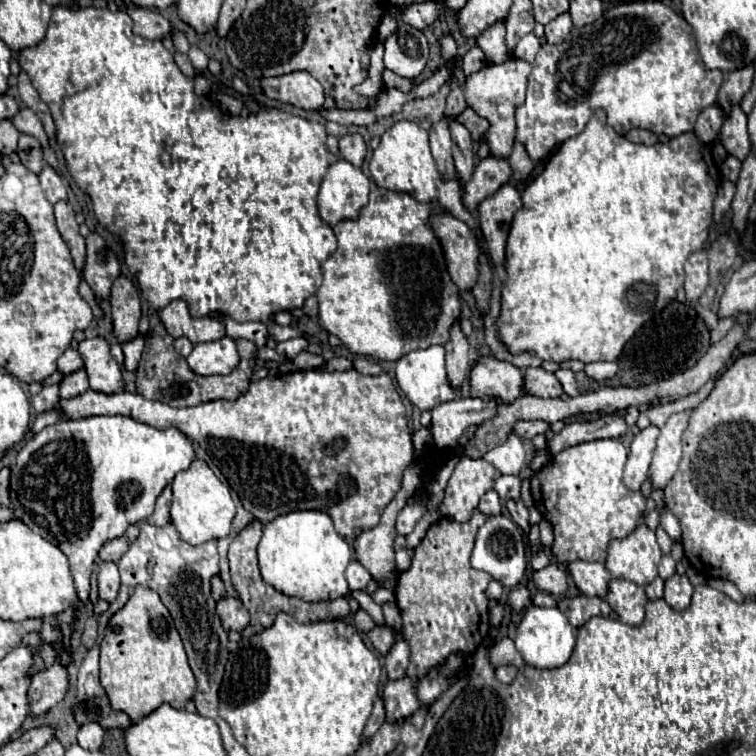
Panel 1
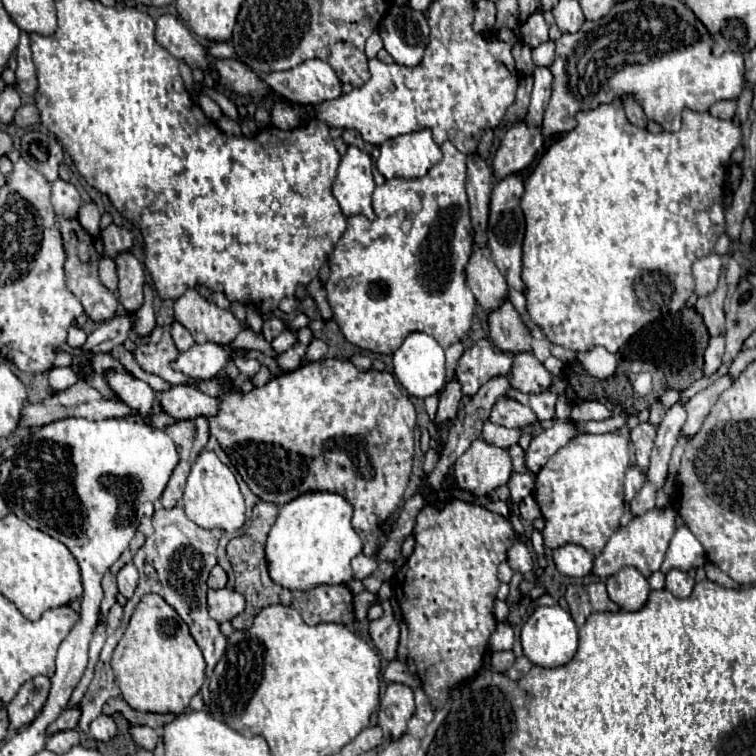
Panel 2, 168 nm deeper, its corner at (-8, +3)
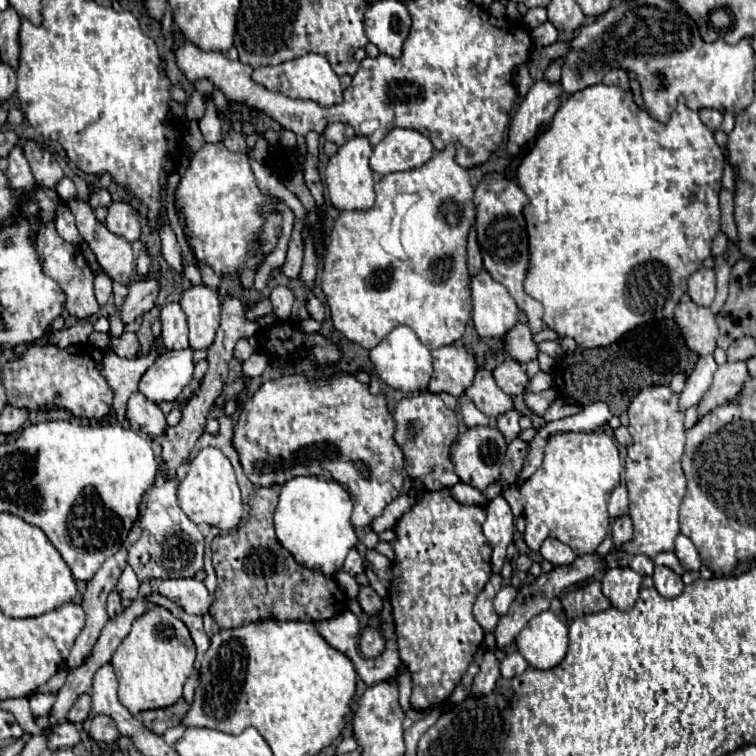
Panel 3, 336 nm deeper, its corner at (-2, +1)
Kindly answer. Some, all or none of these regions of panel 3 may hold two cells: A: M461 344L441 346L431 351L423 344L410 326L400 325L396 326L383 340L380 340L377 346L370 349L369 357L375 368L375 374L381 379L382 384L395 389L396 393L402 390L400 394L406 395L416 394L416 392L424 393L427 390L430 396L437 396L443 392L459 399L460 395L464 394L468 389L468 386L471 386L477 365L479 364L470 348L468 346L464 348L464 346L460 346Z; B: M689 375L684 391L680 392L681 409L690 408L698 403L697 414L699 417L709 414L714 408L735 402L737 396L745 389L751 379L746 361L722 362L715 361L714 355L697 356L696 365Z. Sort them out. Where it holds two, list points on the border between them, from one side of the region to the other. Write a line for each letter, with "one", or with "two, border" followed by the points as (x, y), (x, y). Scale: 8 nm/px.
A: two, border (431, 351), (432, 371), (427, 389)
B: two, border (720, 362), (712, 376), (711, 385), (701, 396), (698, 403)

